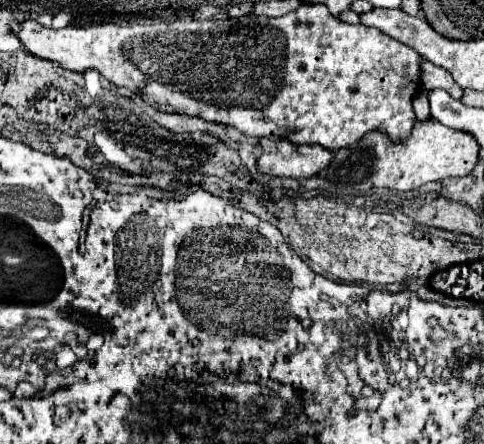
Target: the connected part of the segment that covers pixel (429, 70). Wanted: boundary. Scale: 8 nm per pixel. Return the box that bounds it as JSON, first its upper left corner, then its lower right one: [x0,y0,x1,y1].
[422,59,464,99]

